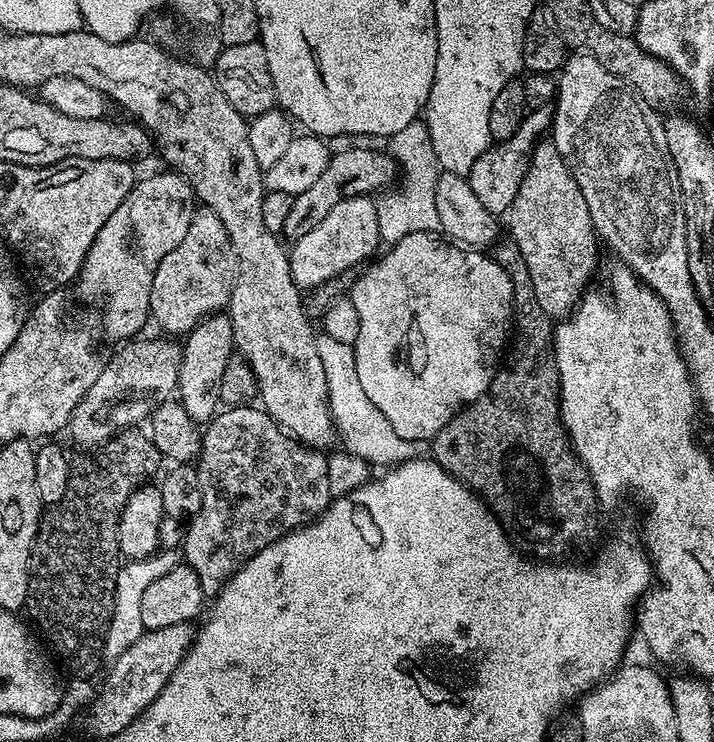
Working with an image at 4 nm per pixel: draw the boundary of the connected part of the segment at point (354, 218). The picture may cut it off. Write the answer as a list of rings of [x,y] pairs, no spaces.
[[[371,195],[346,198],[338,202],[338,206],[334,206],[334,210],[330,210],[330,214],[326,214],[326,218],[322,218],[322,222],[318,222],[318,226],[310,230],[310,234],[302,234],[302,238],[295,240],[291,245],[288,261],[290,274],[297,288],[316,288],[319,284],[350,271],[355,264],[363,265],[377,255],[376,247],[381,247],[382,241],[376,203]]]

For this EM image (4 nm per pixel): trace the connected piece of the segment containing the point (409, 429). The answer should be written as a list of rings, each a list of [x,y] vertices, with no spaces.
[[[435,232],[409,234],[406,238],[393,243],[387,250],[389,252],[384,257],[381,255],[379,258],[373,259],[363,269],[365,272],[352,284],[350,299],[354,302],[354,310],[358,310],[358,338],[352,345],[354,366],[358,366],[358,383],[361,384],[363,392],[370,397],[370,402],[374,402],[374,406],[378,406],[378,410],[382,410],[382,418],[386,418],[386,422],[390,422],[390,430],[395,430],[398,438],[428,442],[464,405],[477,400],[487,390],[489,382],[496,375],[498,363],[501,361],[502,353],[505,351],[510,336],[510,329],[514,324],[512,279],[507,270],[491,255],[480,250],[469,250],[455,242],[449,242]]]

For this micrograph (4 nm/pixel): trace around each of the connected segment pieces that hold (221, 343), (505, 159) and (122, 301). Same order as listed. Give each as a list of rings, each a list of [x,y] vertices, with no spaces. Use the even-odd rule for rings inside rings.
[[[213,314],[183,337],[182,362],[180,363],[180,382],[178,401],[185,408],[186,414],[195,422],[207,422],[217,415],[220,403],[222,373],[226,362],[234,358],[234,330],[227,314]]]
[[[548,106],[529,111],[524,117],[522,126],[518,126],[518,130],[510,134],[510,138],[499,141],[495,146],[489,146],[472,163],[472,169],[466,177],[468,185],[470,190],[474,190],[478,202],[482,202],[482,206],[486,206],[486,210],[490,210],[493,216],[503,217],[514,202],[518,194],[518,186],[522,186],[522,178],[526,178],[528,159],[537,144],[541,143],[543,136],[540,135],[543,132],[545,135],[551,129],[553,115],[553,109]]]
[[[175,170],[163,171],[157,176],[148,176],[145,180],[144,177],[137,179],[130,194],[122,198],[122,206],[118,206],[118,210],[114,210],[114,214],[106,218],[106,224],[102,226],[102,230],[98,230],[74,284],[74,288],[86,299],[104,300],[104,332],[115,342],[127,342],[143,333],[140,331],[143,330],[144,323],[149,323],[150,320],[148,307],[154,274],[162,258],[166,258],[166,254],[170,254],[170,250],[174,250],[174,246],[178,246],[178,242],[186,238],[186,230],[190,230],[190,222],[198,211],[198,201],[192,185]]]

